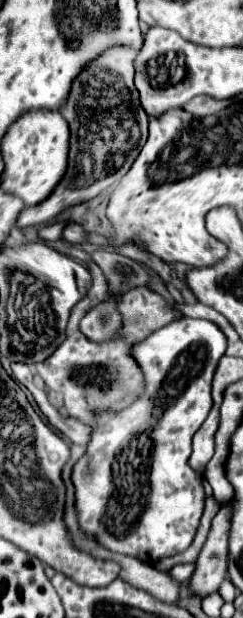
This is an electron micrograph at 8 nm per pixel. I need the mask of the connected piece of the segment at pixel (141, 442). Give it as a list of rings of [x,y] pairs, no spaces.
[[[187,317],[171,321],[131,347],[131,357],[143,371],[145,389],[129,407],[115,413],[97,413],[87,451],[71,471],[77,521],[81,529],[105,549],[153,565],[191,545],[199,525],[199,515],[203,513],[205,491],[199,483],[199,473],[189,467],[187,459],[191,455],[191,437],[205,421],[207,411],[211,411],[211,379],[226,348],[227,339],[215,323]]]

